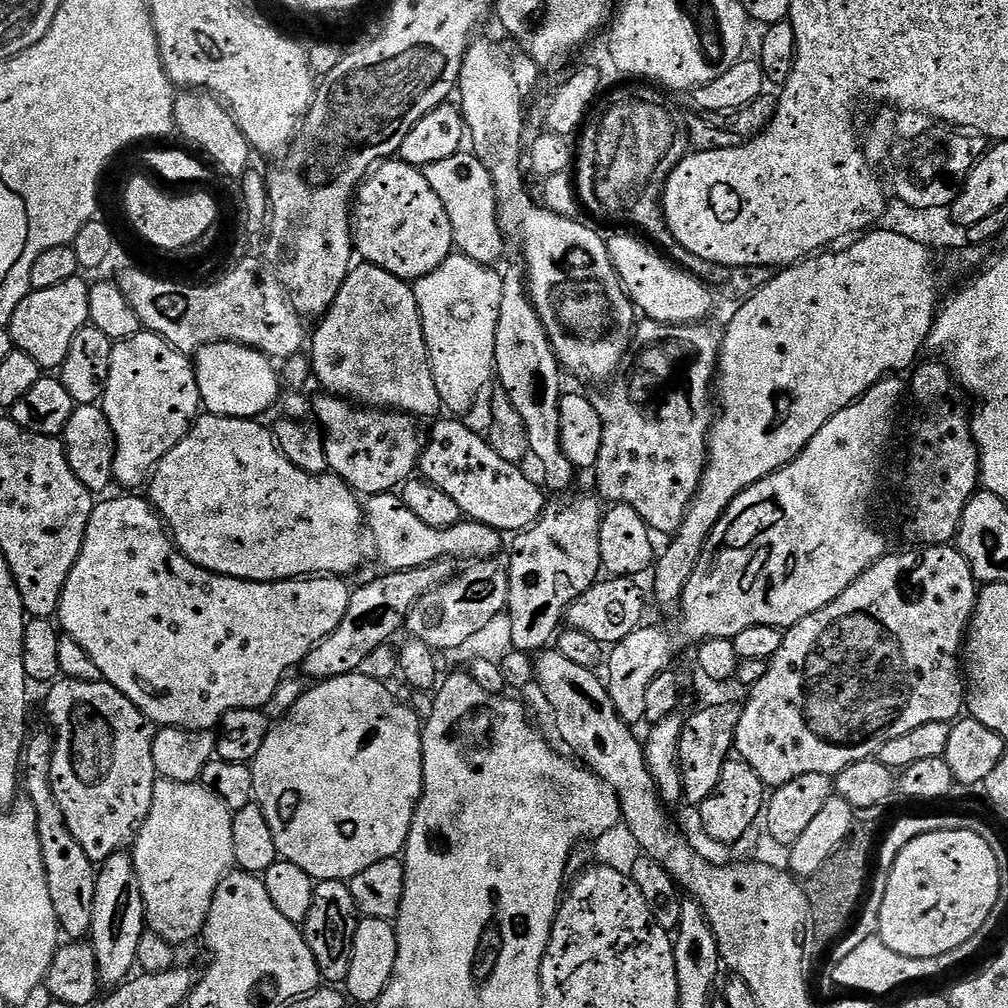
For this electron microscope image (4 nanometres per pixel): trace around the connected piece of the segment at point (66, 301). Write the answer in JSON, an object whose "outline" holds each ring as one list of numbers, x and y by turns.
{"outline":[[77,275,58,286,50,286,50,290,29,291,6,325,15,351,30,354,30,358,34,358,42,370,59,370,66,362,66,354,70,354,74,334,89,327,89,287,89,281]]}

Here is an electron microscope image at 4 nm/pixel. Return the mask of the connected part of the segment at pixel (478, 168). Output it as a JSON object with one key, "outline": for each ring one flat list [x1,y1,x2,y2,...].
{"outline":[[461,150,450,158,442,158,442,162,430,162,422,171,434,194,442,198,442,206,446,206,458,252,476,263,499,265,504,256,506,232,500,222,500,201,490,170,486,170,486,166,482,166,471,151]]}

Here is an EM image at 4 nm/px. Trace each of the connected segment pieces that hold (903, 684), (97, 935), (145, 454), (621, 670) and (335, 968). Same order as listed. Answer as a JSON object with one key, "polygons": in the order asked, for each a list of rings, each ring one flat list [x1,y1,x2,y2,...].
{"polygons":[[[937,544,920,551,924,552,904,552,901,556,885,555,873,568,867,568,841,596,834,598,832,604,802,618,802,622,784,632,784,641,778,654,772,656,762,680,750,688,747,693,748,701,743,701,738,730,734,737,735,755,745,760,754,774,762,778,765,789,775,790,786,786,786,782,794,782,794,778,802,778,802,774,826,774,834,778,842,770,846,770,846,766,875,757,880,748,886,746,886,742,894,742,894,738,902,738,902,734,910,734,910,730,918,730,918,726,926,726,926,722,947,724,961,719,966,708,962,649,966,643,968,625,972,623,972,614,976,611,978,581,959,547]],[[121,850,103,861,96,874,90,943,96,955,101,985,119,986,133,975,137,967,138,942,142,942,145,931,144,899,138,886,138,874,134,870,131,855]],[[147,330,125,340,115,341,112,345,110,374,102,407,116,439,116,457,112,471,115,483,121,484,124,487,121,489,124,490,139,489,136,487,140,483,143,485,151,477,160,459,170,450,174,450,174,446,178,446,182,438,186,438,186,434,196,423,196,417,201,415,200,391,193,361,173,344,166,342,163,336,156,336]],[[641,626,636,631,630,633,622,642,615,645,610,652,610,664,612,660,612,680,608,684,608,693,612,695,614,706,618,714,627,718,629,721,643,721,646,717,646,690,650,690,650,682,658,678,658,674,669,671,672,665,672,636,668,632,663,632,660,628,648,628]],[[342,880,319,881,314,890,314,902,310,906,310,914,304,919,302,931,318,962,321,977,329,985,336,986,347,981,357,923,358,913,351,887]]]}

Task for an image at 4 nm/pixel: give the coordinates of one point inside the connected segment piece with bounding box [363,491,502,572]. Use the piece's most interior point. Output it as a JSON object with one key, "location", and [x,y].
{"location":[402,541]}

